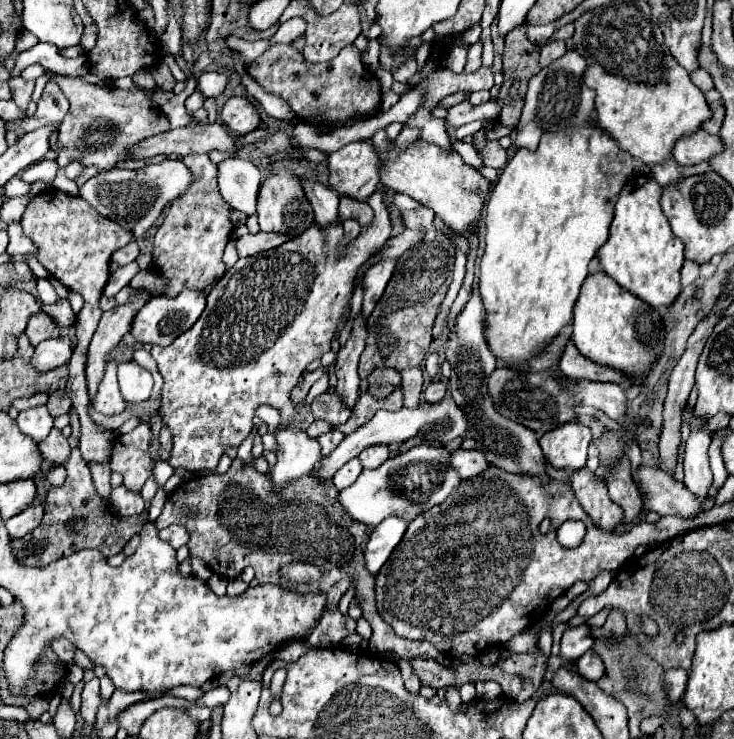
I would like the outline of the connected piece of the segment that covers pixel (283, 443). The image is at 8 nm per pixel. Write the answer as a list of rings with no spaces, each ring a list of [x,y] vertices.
[[[288,425],[274,433],[276,437],[276,455],[278,463],[272,467],[272,479],[274,483],[288,483],[292,479],[302,477],[304,473],[310,473],[314,465],[322,459],[320,443],[314,437],[308,437],[308,433],[298,425]]]

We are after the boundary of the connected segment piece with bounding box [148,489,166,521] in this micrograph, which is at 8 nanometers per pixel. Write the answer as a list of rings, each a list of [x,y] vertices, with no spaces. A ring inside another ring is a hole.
[[[158,489],[156,495],[154,495],[154,499],[152,499],[152,503],[150,503],[150,509],[148,509],[150,521],[154,521],[160,515],[160,511],[164,507],[164,501],[166,501],[166,493],[164,493],[164,489]]]

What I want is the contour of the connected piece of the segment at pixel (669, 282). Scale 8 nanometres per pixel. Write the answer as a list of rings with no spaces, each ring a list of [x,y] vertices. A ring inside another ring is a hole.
[[[652,177],[630,179],[620,191],[610,237],[598,251],[602,269],[616,279],[620,287],[654,309],[670,307],[680,295],[680,269],[684,261],[684,245],[674,237],[670,223],[660,209],[660,195],[662,187]]]

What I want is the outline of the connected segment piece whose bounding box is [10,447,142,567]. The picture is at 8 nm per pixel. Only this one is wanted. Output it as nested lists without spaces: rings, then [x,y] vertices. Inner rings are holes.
[[[78,447],[72,449],[72,455],[64,467],[68,471],[66,483],[62,487],[48,489],[42,523],[32,533],[26,533],[26,537],[10,541],[14,557],[26,567],[46,567],[52,561],[58,561],[60,557],[68,557],[82,549],[98,549],[104,557],[112,557],[118,555],[126,541],[142,529],[140,515],[118,517],[108,511],[108,505],[104,505],[104,499],[94,489],[90,469],[82,459]]]

